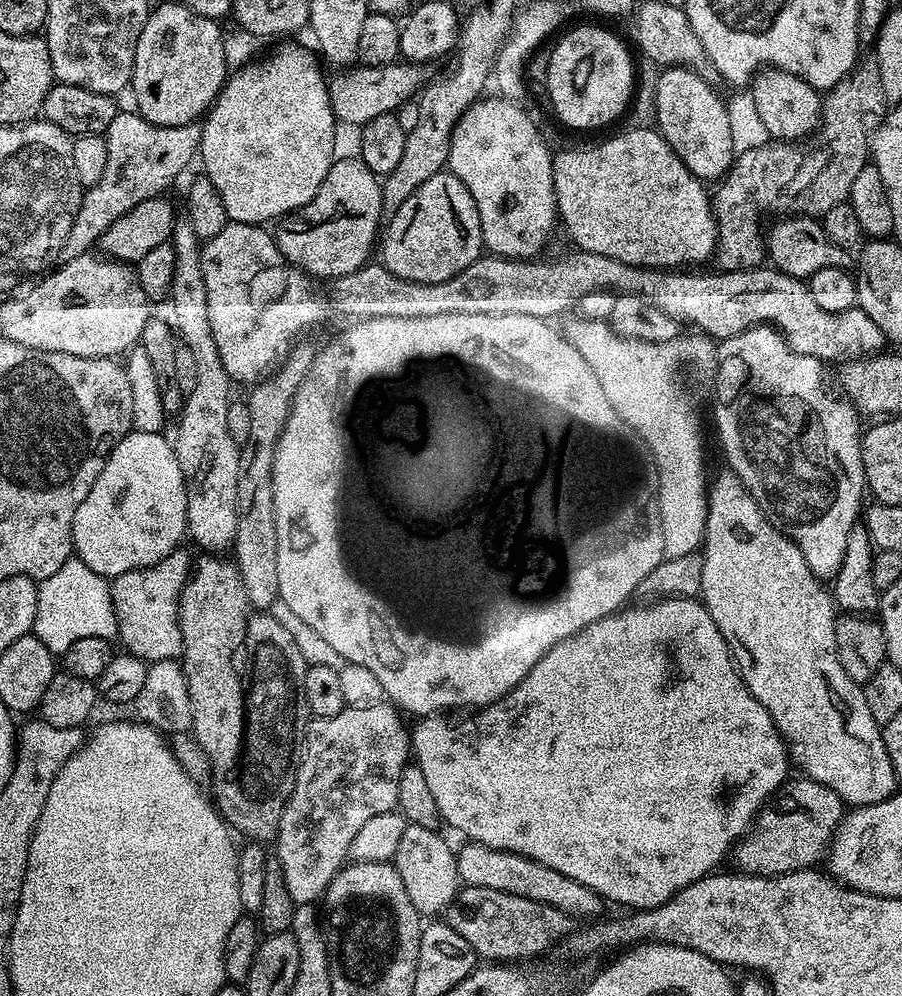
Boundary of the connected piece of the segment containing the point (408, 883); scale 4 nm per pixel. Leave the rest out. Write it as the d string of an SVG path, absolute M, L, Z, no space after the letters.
M407 823L398 841L394 863L402 878L402 886L406 886L406 894L414 902L421 917L436 918L452 905L457 892L462 887L460 871L456 865L457 853L439 836L436 828L427 828Z

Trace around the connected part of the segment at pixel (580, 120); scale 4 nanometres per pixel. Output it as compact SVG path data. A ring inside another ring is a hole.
M572 28L556 45L552 48L552 57L548 60L548 96L552 99L552 108L556 111L556 116L564 124L569 124L572 128L604 128L607 124L612 124L624 112L624 107L628 104L628 99L632 96L632 56L628 53L628 48L612 32L607 32L604 28Z

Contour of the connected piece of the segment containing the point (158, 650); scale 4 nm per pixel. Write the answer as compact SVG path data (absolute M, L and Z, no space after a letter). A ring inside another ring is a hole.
M177 550L148 568L135 568L111 581L112 609L116 615L118 640L139 660L175 660L183 657L180 629L180 595L194 567L193 557Z

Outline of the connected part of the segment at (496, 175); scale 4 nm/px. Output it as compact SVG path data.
M480 98L469 105L452 132L447 167L470 190L480 215L484 248L491 255L507 258L536 258L548 244L552 227L557 227L556 191L552 173L553 153L548 152L536 124L512 100Z

